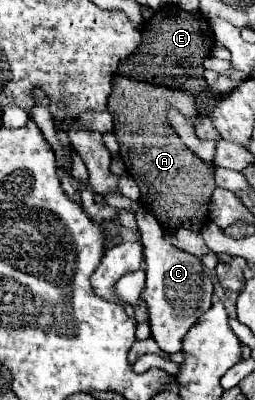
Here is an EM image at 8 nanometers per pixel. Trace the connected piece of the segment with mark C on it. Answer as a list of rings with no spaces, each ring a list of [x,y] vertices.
[[[141,207],[135,213],[135,220],[141,233],[141,243],[145,247],[147,287],[141,297],[149,307],[151,335],[163,351],[177,353],[183,347],[185,333],[211,307],[213,283],[203,273],[205,267],[203,267],[201,259],[175,247],[171,243],[171,237],[165,233],[165,229],[149,211]]]

